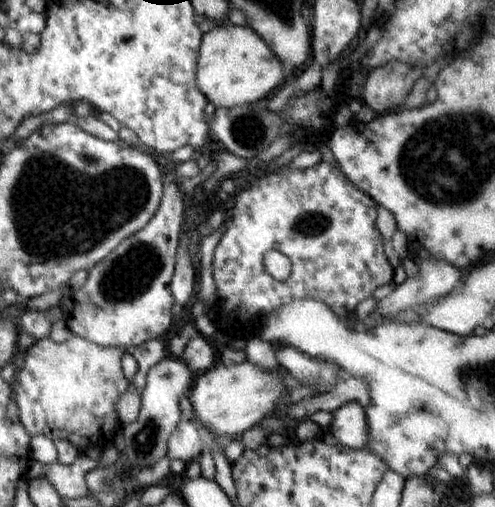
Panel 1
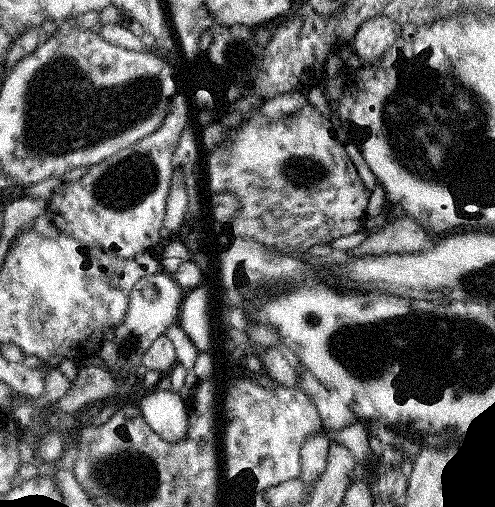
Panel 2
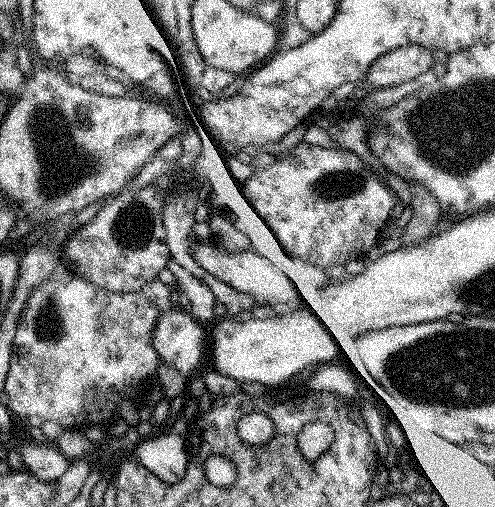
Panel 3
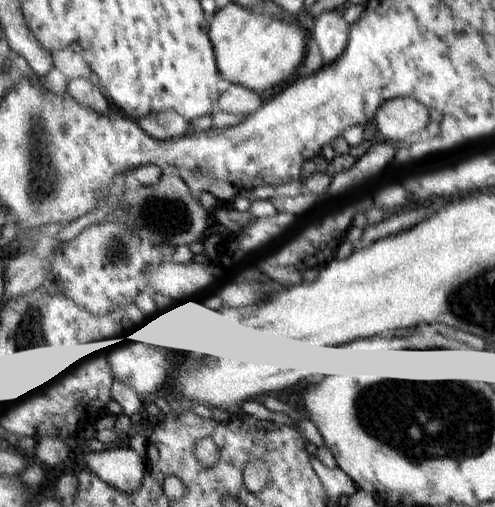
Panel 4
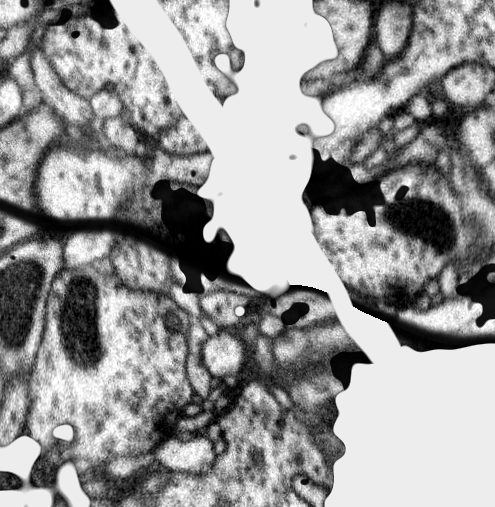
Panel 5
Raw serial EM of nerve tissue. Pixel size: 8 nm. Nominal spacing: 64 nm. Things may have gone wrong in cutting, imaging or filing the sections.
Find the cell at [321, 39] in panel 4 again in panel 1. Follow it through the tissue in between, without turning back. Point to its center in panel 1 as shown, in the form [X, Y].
[337, 17]

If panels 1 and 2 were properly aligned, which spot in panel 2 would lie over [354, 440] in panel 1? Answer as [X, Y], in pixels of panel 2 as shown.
[273, 381]

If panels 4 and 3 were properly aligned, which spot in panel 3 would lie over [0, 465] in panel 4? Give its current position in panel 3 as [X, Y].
[49, 463]

